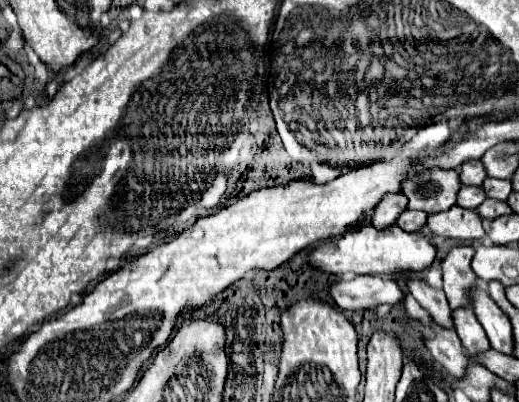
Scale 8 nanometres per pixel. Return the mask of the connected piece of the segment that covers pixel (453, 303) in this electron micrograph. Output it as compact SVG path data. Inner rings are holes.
M454 247L442 259L442 281L444 293L452 309L456 307L470 307L468 303L468 287L476 283L476 275L472 275L470 261L474 255L474 247Z

